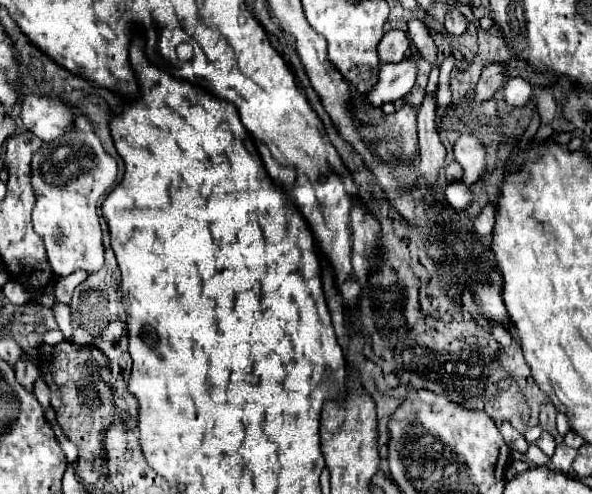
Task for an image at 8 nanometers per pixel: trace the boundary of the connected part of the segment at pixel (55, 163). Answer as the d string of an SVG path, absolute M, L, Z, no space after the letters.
M79 114L75 120L77 130L57 138L55 142L45 142L39 152L33 156L31 164L31 182L35 190L35 208L33 208L33 226L39 236L43 236L49 264L57 276L69 276L75 270L97 272L103 268L103 240L101 240L101 226L97 216L97 202L107 190L113 186L117 178L117 162L103 150L99 136L93 130L91 120L85 114Z

